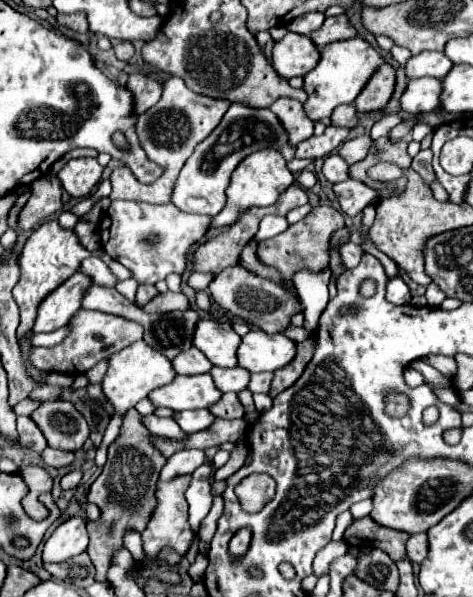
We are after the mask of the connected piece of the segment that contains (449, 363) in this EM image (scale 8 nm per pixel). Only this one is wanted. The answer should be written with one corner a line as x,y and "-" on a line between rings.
429,355
427,363
433,365
435,369
439,369
445,377
453,377
457,373
457,361
453,357
445,357
445,355

